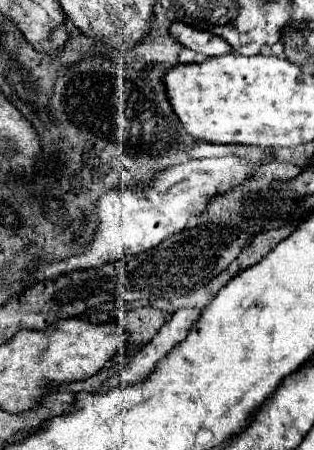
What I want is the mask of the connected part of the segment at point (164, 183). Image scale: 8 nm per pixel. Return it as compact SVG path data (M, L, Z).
M237 156L225 158L205 158L205 160L189 160L185 164L171 166L163 170L163 174L153 180L151 190L137 196L129 190L111 190L109 194L101 196L97 214L99 214L99 228L91 242L91 248L81 256L71 256L59 262L43 264L35 272L35 280L55 280L61 274L81 270L81 268L97 268L107 262L113 262L125 254L139 254L157 244L161 244L167 236L183 230L187 222L205 210L205 204L217 192L225 192L235 184L247 180L253 174L253 164Z

